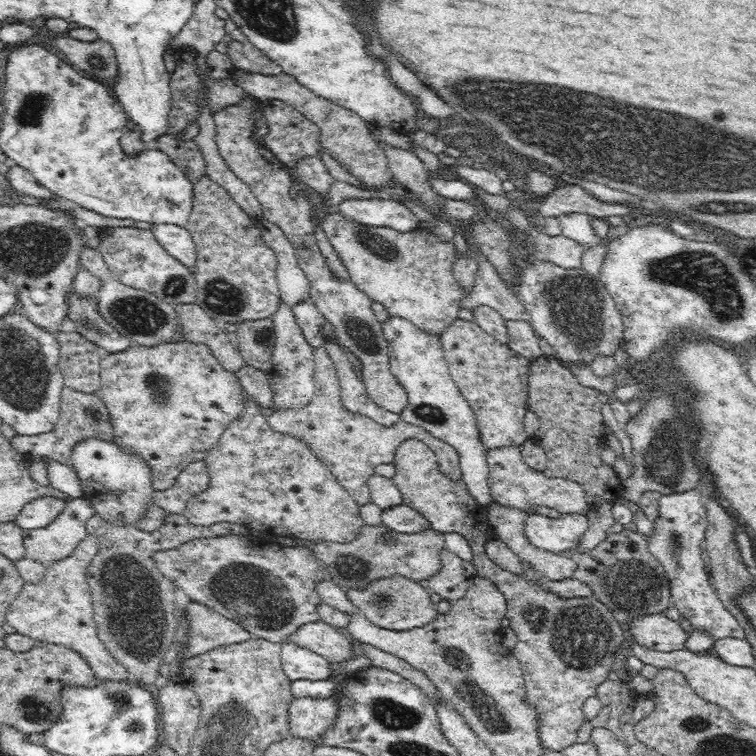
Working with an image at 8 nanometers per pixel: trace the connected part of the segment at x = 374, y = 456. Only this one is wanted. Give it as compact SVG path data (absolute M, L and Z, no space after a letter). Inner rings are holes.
M325 347L313 348L315 370L313 382L314 404L304 405L304 408L292 408L292 412L278 412L267 416L267 420L277 432L290 433L298 437L329 469L333 477L349 492L350 496L359 505L371 502L369 478L375 474L378 464L393 464L395 450L403 441L420 440L429 445L435 452L440 463L440 471L450 479L462 479L462 465L459 464L459 454L445 441L430 436L429 432L412 425L408 421L400 420L398 426L382 426L367 416L353 413L344 407L341 398L339 376Z

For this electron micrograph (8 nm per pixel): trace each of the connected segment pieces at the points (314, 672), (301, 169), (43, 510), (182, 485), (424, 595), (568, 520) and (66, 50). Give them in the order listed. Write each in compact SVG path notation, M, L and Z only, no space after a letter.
M284 642L280 658L282 669L291 682L327 680L331 677L330 664L325 657L301 645Z
M300 158L297 160L296 171L304 183L304 187L313 194L326 196L336 182L320 158Z
M54 496L36 497L23 506L15 523L22 529L38 529L49 526L64 510L66 500Z
M204 460L190 463L179 475L172 487L166 491L154 491L154 504L167 513L182 515L186 510L187 500L205 492L211 483L209 470Z
M406 577L377 578L367 585L362 590L348 590L347 597L371 623L380 628L398 632L422 628L432 622L438 614L426 588L417 581Z
M563 513L561 519L545 515L530 514L525 519L524 533L530 544L541 550L564 554L574 551L581 544L581 538L590 528L587 515Z
M68 35L55 39L60 50L72 64L96 81L113 80L118 76L119 63L116 52L104 40L80 41Z

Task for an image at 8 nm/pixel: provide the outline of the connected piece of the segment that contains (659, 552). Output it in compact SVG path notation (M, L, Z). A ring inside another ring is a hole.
M697 488L688 489L686 492L670 493L662 495L659 500L658 516L654 520L654 534L647 536L646 541L652 557L664 568L671 593L673 608L683 615L683 618L690 622L693 630L707 634L712 640L722 638L740 638L745 640L746 632L736 617L726 609L711 582L711 573L707 572L706 564L703 563L702 554L706 551L705 542L709 522L706 520L707 508L702 505L702 496Z

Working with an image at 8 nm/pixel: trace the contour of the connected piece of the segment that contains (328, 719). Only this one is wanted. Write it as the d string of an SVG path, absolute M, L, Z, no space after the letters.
M336 695L325 699L293 697L287 706L291 736L308 741L320 739L333 726L338 710Z

